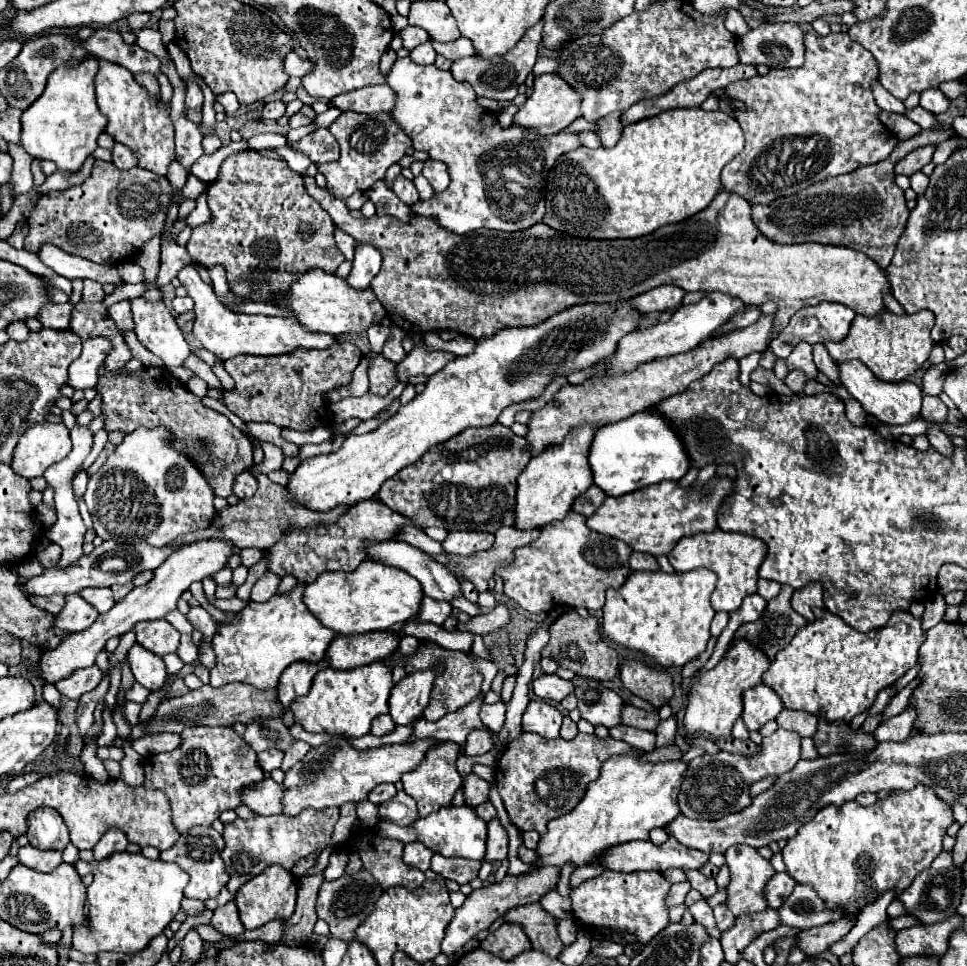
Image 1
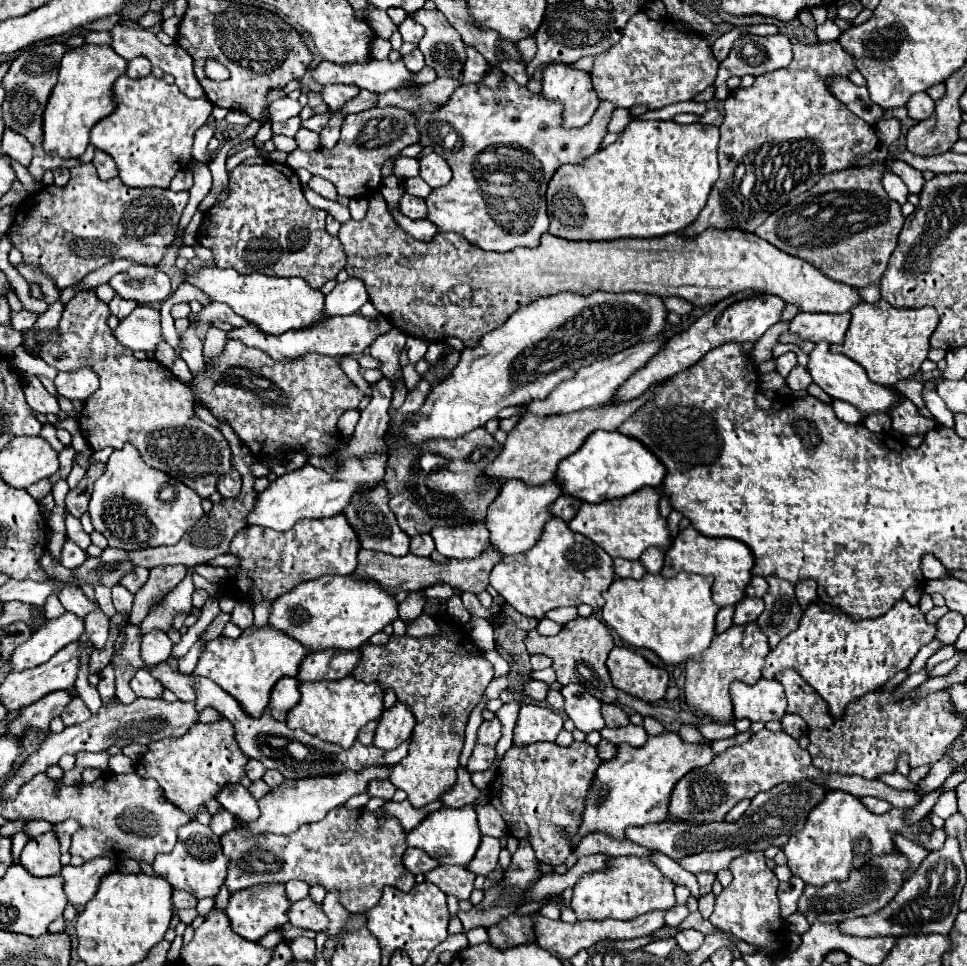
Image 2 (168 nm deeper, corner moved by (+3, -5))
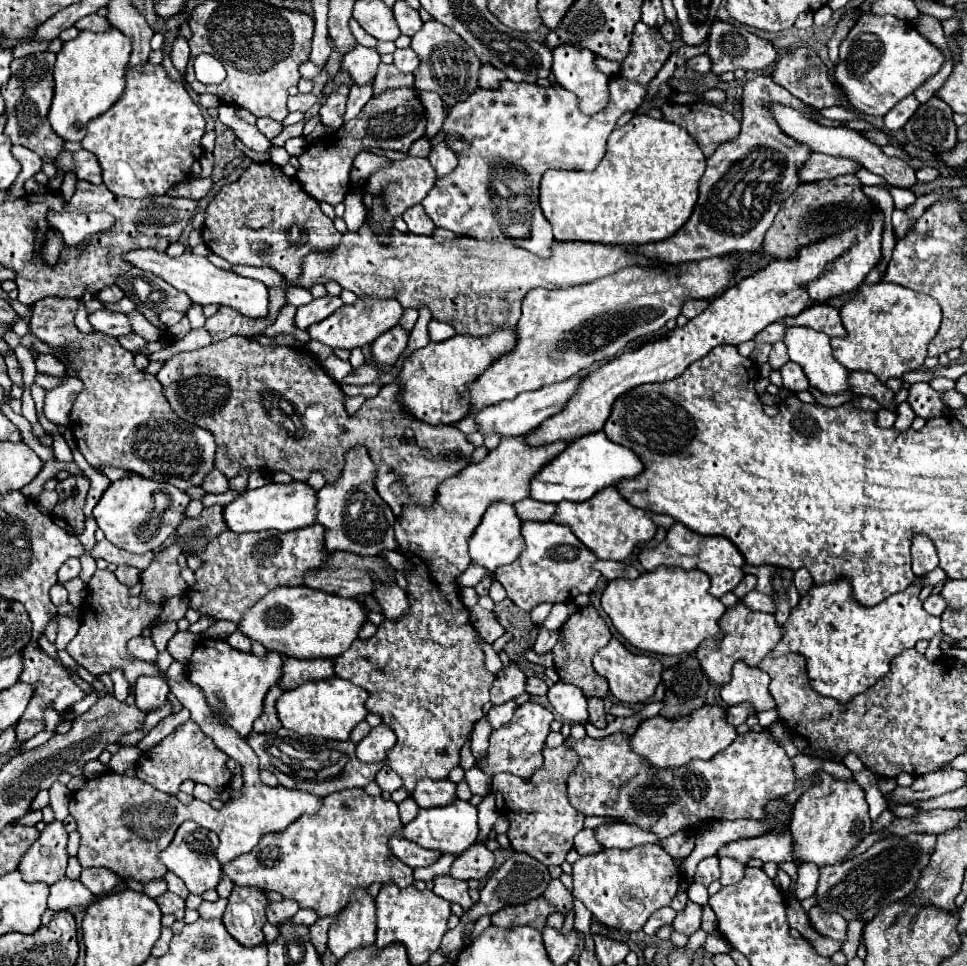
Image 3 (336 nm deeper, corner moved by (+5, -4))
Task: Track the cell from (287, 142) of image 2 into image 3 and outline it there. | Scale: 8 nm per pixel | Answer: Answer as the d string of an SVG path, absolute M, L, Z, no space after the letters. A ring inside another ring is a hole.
M303 137L289 139L289 141L285 143L285 149L287 149L287 153L289 153L289 155L301 155L301 153L305 151L305 147L307 147L307 141L305 141Z

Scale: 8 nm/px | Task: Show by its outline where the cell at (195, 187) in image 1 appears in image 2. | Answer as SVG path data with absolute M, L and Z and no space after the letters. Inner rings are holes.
M81 164L81 166L75 166L71 168L71 180L67 182L67 186L59 188L59 186L45 186L41 192L35 192L27 198L25 202L25 222L23 222L23 202L17 206L15 210L15 220L13 220L13 226L9 228L9 240L13 244L13 248L17 248L21 254L23 254L23 262L41 270L47 278L53 280L53 284L63 290L63 288L69 288L69 286L77 286L77 282L81 282L89 272L105 266L107 262L113 262L113 260L119 260L119 258L125 258L125 260L131 260L131 262L137 262L137 264L143 264L143 266L157 266L161 262L161 258L165 256L165 250L167 246L173 244L175 240L175 234L177 234L177 226L179 226L179 218L185 210L189 202L189 192L171 192L171 190L161 190L161 188L125 188L117 178L113 180L97 180L97 170L93 168L93 164Z

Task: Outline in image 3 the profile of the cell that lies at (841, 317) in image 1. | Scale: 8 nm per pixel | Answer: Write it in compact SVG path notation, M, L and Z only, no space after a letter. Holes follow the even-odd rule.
M815 305L807 311L801 311L801 315L783 319L787 327L809 327L815 331L821 331L829 337L847 337L847 331L843 327L839 309L829 305Z

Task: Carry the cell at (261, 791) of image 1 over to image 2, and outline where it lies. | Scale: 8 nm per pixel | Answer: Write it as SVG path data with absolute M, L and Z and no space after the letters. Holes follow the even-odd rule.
M227 784L221 792L217 792L215 800L229 810L239 822L249 822L249 820L257 820L259 816L259 808L257 808L257 800L249 794L247 788L243 788L241 784Z

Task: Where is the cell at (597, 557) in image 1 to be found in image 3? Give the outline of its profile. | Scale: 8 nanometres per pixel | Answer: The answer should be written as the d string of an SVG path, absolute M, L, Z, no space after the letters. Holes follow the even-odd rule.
M525 521L523 523L523 537L527 549L521 553L517 561L511 565L503 565L495 569L495 579L505 587L507 597L523 611L531 611L539 603L561 603L567 599L577 597L579 593L593 593L595 585L599 581L599 571L593 569L593 563L597 561L595 553L587 549L569 527L557 525L553 521L547 523L535 523Z

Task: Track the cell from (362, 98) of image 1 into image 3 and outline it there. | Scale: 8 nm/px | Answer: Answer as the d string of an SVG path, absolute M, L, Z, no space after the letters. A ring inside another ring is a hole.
M415 89L419 95L419 101L423 103L425 111L427 111L427 137L435 137L443 125L445 119L445 103L443 99L439 99L439 95L435 95L433 91L419 91Z

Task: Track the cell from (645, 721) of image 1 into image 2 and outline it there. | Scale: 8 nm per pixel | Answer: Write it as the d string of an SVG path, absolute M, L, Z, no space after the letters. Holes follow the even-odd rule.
M603 704L601 716L603 716L607 728L619 728L619 726L629 724L629 716L619 706L613 706L613 704Z

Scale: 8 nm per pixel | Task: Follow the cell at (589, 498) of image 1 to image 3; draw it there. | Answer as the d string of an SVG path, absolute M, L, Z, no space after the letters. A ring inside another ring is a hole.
M527 497L519 503L515 503L515 509L517 509L517 515L523 521L549 521L549 519L553 519L553 515L557 511L557 505L553 505L553 503L535 503L535 499Z

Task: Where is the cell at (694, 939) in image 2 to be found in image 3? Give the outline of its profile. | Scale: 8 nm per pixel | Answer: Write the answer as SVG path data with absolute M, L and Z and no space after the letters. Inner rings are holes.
M689 901L685 911L677 913L673 929L687 935L687 937L691 937L695 931L699 931L701 929L701 907Z

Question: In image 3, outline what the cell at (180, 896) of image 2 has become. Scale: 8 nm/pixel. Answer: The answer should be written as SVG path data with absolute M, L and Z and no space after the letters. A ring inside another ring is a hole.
M167 873L167 875L165 875L165 881L167 881L167 885L169 885L169 891L171 891L171 893L179 895L181 899L187 899L189 891L185 889L185 883L183 883L183 881L179 881L173 873Z

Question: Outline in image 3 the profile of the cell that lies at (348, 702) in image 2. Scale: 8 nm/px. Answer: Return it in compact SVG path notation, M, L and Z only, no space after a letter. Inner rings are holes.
M331 677L323 681L311 681L297 689L285 691L277 701L277 715L285 729L291 729L299 735L347 741L353 727L361 723L369 713L365 701L367 701L367 691L355 687L351 681L345 681L341 677Z

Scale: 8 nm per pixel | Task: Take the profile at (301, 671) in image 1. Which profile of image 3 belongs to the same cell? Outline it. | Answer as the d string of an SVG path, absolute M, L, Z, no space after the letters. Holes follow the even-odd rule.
M273 685L269 689L269 693L265 697L265 709L263 709L261 717L255 719L255 723L253 723L253 731L255 733L261 733L261 731L271 733L271 731L281 729L281 723L279 723L279 717L277 717L277 709L275 709L275 703L281 697L281 693L283 693L283 689L279 689L279 685Z

